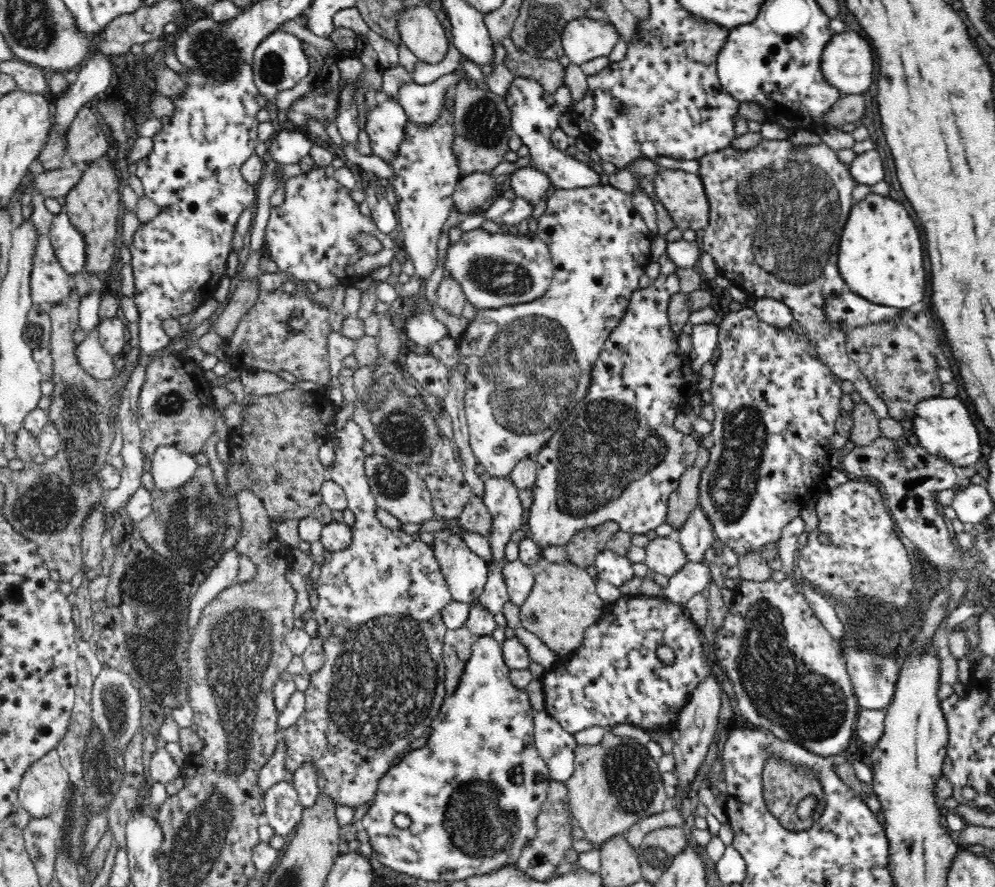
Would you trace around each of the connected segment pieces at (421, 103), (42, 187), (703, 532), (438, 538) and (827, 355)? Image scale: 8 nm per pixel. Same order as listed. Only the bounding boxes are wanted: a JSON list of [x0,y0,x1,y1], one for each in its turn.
[[396,71,488,126],[36,165,85,198],[675,507,716,562],[432,530,488,603],[697,138,890,419]]

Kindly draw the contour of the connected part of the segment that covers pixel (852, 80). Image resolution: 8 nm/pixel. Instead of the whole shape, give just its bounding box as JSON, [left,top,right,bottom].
[820,31,874,96]

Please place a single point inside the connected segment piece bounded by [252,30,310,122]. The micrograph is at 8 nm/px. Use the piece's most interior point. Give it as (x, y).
(280, 62)

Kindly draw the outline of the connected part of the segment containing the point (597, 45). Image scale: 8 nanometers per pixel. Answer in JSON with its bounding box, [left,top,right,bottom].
[561,17,618,66]

